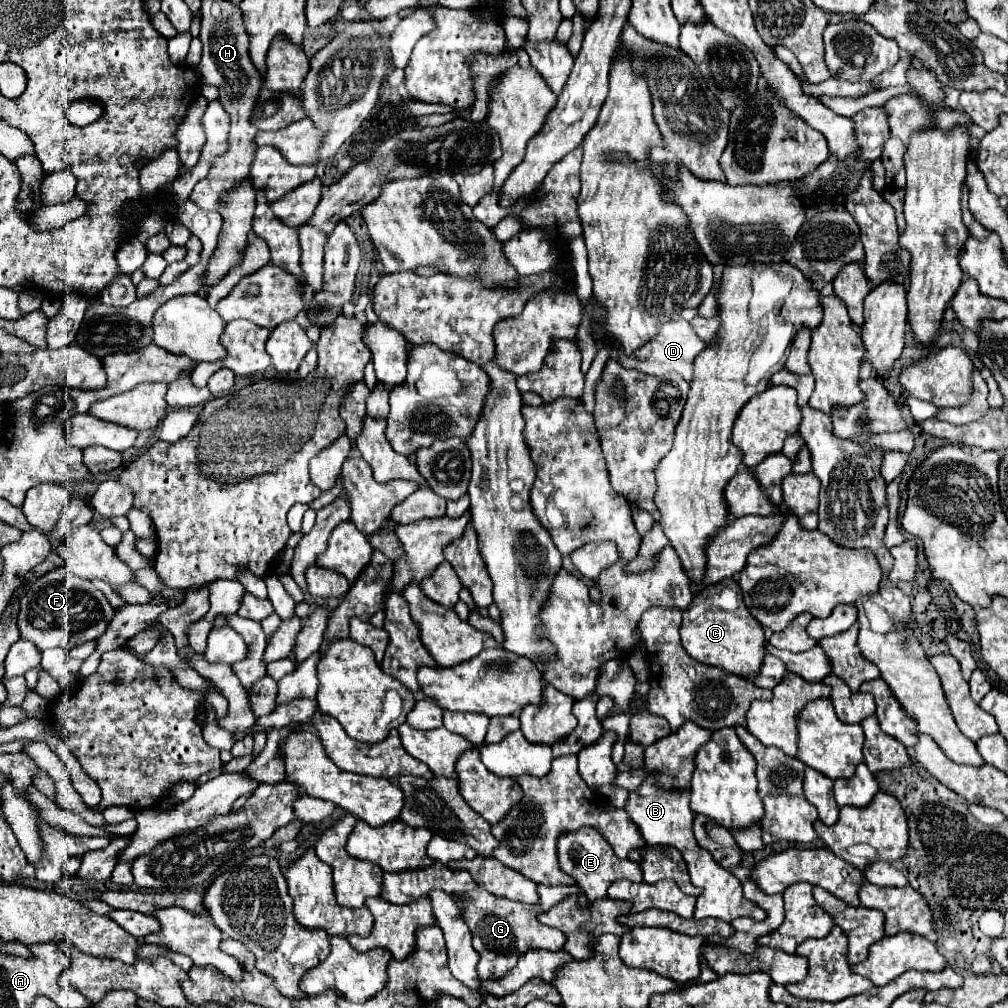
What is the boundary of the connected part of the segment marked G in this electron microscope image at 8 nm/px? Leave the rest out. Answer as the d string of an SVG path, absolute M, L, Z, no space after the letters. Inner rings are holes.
M476 888L468 894L456 894L458 900L464 900L464 918L470 926L474 936L474 950L480 954L478 962L478 982L484 984L486 980L500 980L510 970L516 968L516 960L520 954L528 952L530 948L546 948L546 950L560 950L564 948L566 936L556 930L542 926L538 922L540 912L528 912L528 904L516 904L506 898L498 898L488 894L484 888Z

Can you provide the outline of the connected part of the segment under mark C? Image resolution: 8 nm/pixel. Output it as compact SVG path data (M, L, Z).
M726 578L718 584L706 586L700 594L694 596L692 604L684 610L680 636L684 650L694 660L722 668L742 678L758 674L766 656L764 628L744 606L742 592L734 578Z

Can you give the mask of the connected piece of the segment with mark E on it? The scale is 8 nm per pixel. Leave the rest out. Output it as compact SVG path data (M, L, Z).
M580 828L578 832L570 832L570 834L562 834L558 838L558 858L560 858L560 868L570 874L572 878L576 878L578 886L584 890L588 902L596 902L600 898L606 896L608 886L614 880L626 878L630 882L640 882L642 880L642 870L638 866L638 862L632 860L619 859L608 842L600 836L598 830L594 828Z

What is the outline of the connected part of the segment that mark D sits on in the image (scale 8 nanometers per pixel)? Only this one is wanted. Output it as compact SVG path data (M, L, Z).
M676 318L672 322L666 322L660 326L658 334L640 350L636 350L634 354L626 356L622 350L618 352L618 360L624 368L634 368L640 370L644 374L652 374L652 376L662 376L666 372L678 372L686 382L692 382L692 364L694 358L706 348L706 342L696 338L696 332L692 330L692 324L686 322L684 318Z

